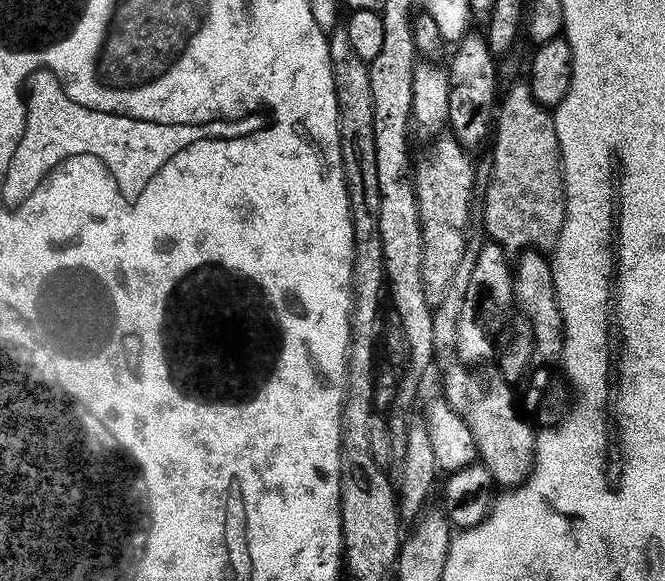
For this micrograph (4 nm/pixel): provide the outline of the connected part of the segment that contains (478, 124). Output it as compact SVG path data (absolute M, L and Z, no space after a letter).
M469 31L455 45L456 53L452 61L446 64L448 73L448 120L447 127L451 135L465 150L485 147L494 128L494 113L498 108L496 96L497 57L488 48L488 38L483 31Z

